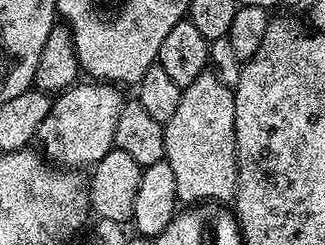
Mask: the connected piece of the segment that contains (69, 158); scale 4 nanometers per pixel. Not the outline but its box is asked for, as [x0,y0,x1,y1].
[36,81,127,169]

